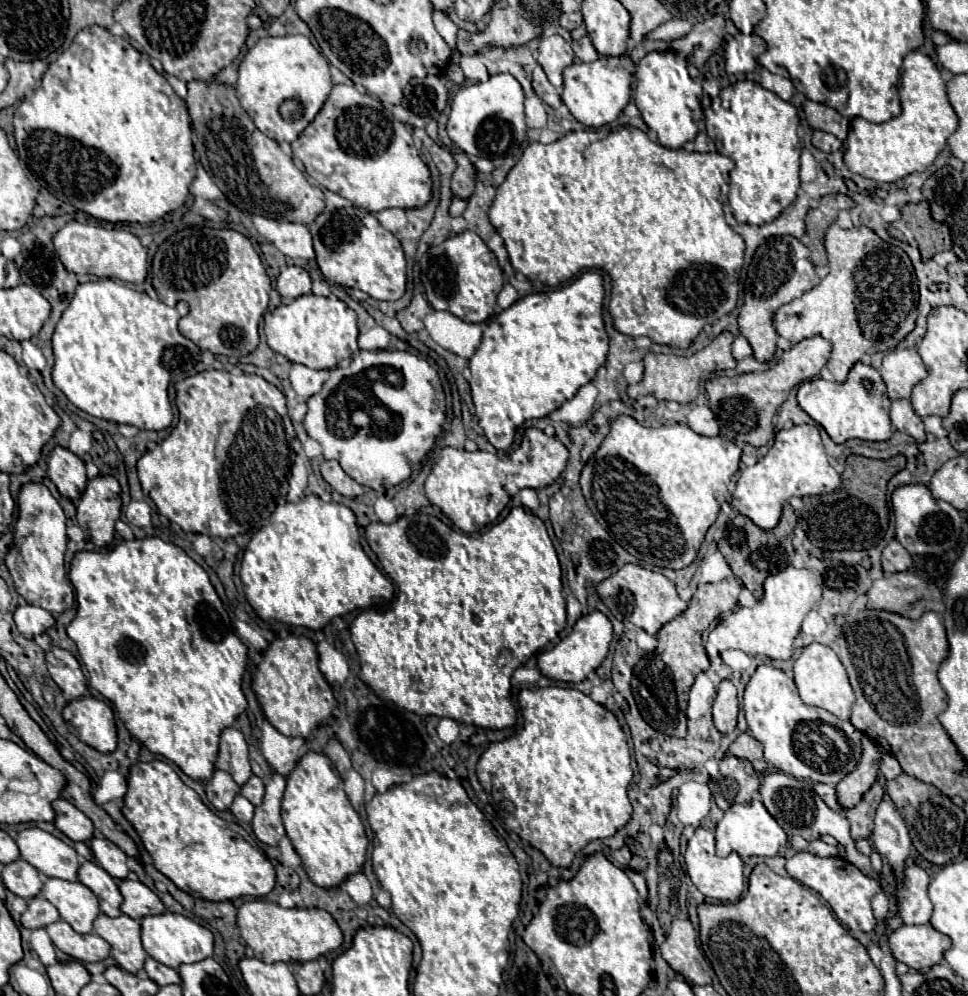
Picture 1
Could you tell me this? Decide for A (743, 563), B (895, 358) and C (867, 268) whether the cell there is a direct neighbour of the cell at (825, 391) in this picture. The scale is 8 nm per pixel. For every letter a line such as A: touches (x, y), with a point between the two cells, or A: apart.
A: apart
B: touches (885, 386)
C: touches (847, 374)

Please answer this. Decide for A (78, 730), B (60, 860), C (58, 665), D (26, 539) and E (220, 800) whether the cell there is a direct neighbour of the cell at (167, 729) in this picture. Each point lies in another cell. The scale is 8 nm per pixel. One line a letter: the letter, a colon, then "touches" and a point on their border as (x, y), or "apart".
A: touches (111, 707)
B: apart
C: touches (84, 671)
D: touches (72, 586)
E: touches (210, 777)

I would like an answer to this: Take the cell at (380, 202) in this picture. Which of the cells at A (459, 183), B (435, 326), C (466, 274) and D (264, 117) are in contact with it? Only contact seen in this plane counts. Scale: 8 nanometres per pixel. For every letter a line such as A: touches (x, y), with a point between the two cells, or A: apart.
A: apart
B: apart
C: apart
D: touches (315, 115)

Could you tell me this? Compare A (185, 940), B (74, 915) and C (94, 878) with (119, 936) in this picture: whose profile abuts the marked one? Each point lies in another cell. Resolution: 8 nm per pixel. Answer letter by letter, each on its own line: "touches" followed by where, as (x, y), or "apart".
A: touches (141, 940)
B: touches (94, 921)
C: touches (110, 916)

